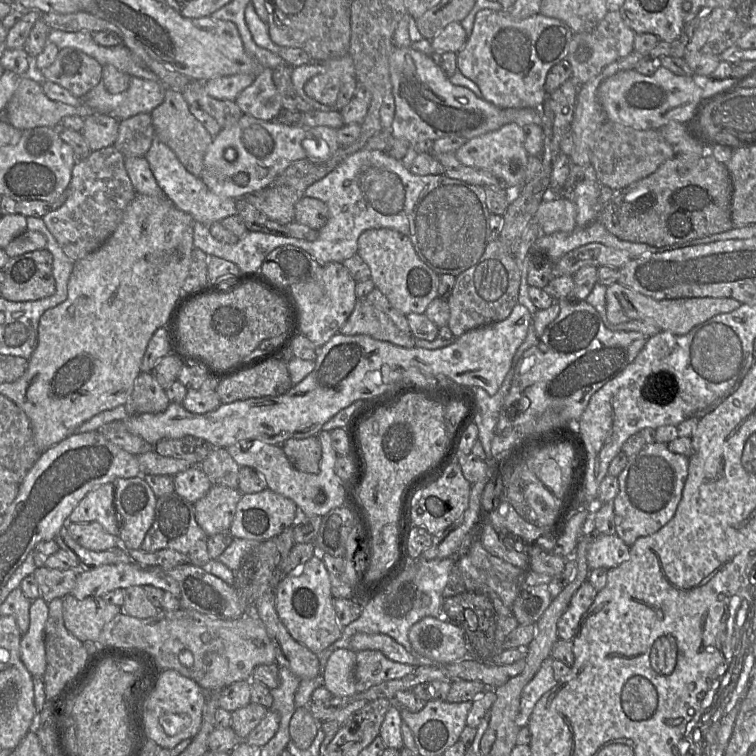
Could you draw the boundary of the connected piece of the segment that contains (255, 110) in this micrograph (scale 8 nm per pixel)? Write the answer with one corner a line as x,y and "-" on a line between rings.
268,67
261,68
252,84
236,97
235,102
244,114
271,121
283,108
272,70

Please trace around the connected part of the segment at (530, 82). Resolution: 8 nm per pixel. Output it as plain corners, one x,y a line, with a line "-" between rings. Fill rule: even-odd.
482,9
476,14
472,32
464,47
457,53
457,69
479,87
484,100
496,107
539,109
546,96
546,76
554,65
567,59
573,34
564,22
540,13
523,20
514,20
509,11

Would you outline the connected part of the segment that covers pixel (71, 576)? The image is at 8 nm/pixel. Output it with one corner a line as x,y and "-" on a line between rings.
37,568
33,576
39,586
39,597
46,603
71,594
76,585
77,570

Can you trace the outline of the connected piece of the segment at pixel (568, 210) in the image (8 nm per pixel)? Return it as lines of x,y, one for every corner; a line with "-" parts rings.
548,188
543,195
534,220
540,226
543,234
549,235
555,232
571,232
576,227
576,206
569,197
563,196
563,191

